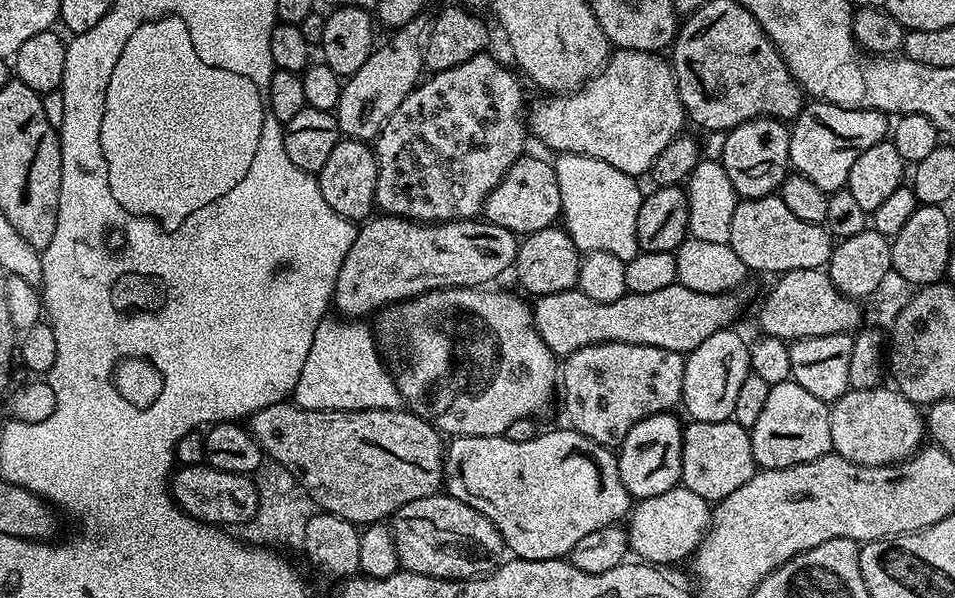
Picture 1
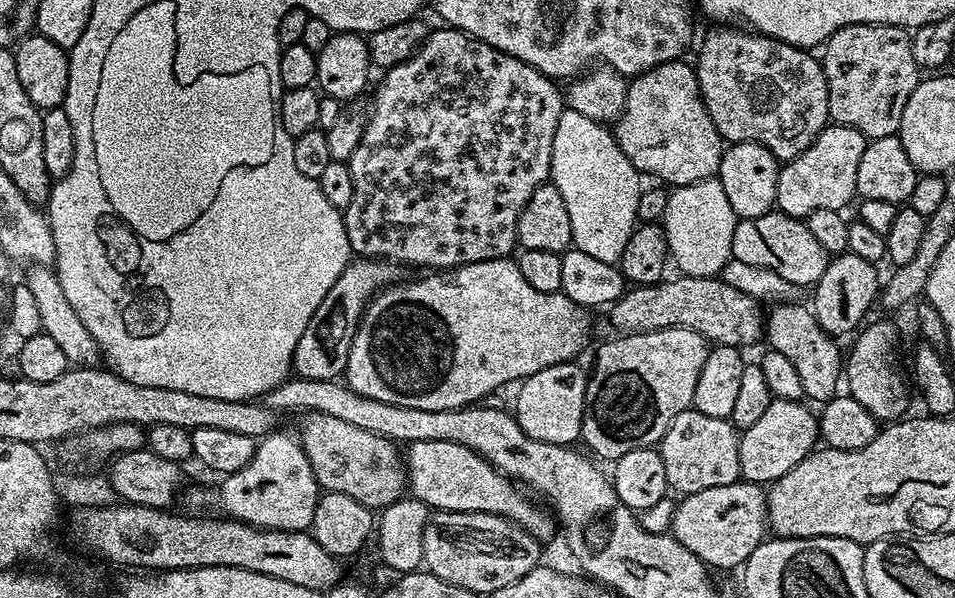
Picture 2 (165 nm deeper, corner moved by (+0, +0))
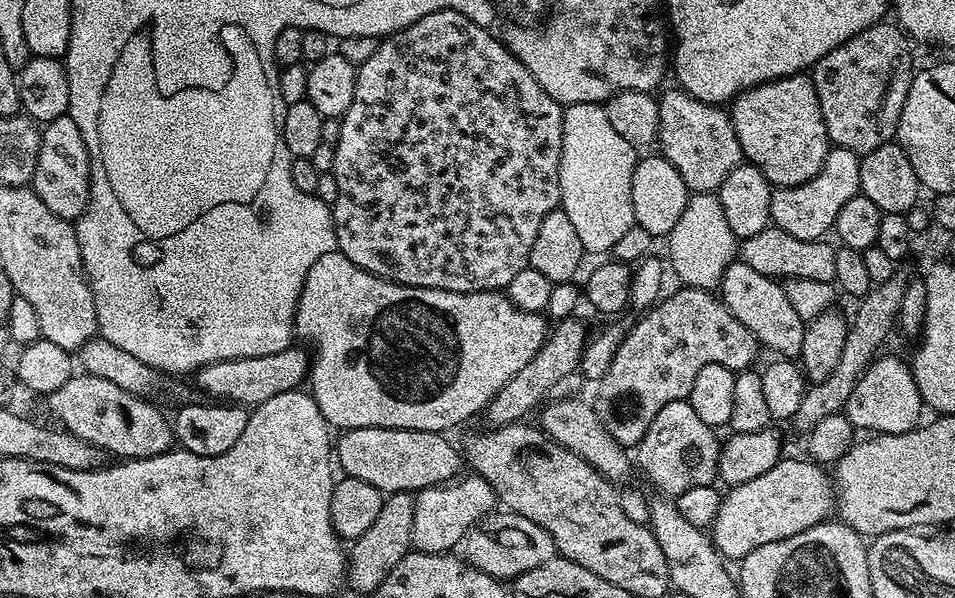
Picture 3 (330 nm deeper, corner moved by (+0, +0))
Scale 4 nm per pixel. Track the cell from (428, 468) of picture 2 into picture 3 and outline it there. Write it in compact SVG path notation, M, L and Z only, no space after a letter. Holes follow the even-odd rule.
M350 428L334 444L338 468L345 476L362 478L379 492L421 492L435 484L446 484L461 475L462 456L439 432L419 432L405 428Z

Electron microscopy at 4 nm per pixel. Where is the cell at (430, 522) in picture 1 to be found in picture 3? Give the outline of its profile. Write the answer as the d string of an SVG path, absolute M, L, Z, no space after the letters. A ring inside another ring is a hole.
M507 510L493 511L492 515L484 516L460 539L458 545L459 555L470 566L482 570L482 574L490 574L501 582L511 582L516 577L526 574L526 570L534 570L534 566L542 566L542 562L550 562L557 559L556 543L554 538L538 522L530 522L530 518L522 518L517 512Z

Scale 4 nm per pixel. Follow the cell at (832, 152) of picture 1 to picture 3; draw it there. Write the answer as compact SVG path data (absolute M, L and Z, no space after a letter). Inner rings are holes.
M829 147L822 170L818 170L818 174L810 178L810 182L773 191L770 198L771 223L786 230L786 234L794 234L794 238L819 240L827 237L836 227L838 210L842 210L842 206L850 202L850 198L861 195L860 162L861 157L850 150Z

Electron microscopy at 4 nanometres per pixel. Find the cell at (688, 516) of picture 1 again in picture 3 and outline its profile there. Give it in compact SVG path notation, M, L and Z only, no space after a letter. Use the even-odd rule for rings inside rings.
M782 458L766 474L758 474L758 478L750 478L750 482L742 482L738 486L728 488L723 493L718 514L710 529L712 543L716 545L721 556L732 562L739 562L758 546L766 546L770 542L778 542L790 538L794 534L802 534L802 530L810 530L816 524L823 524L834 512L834 484L821 465L807 459L788 460Z

